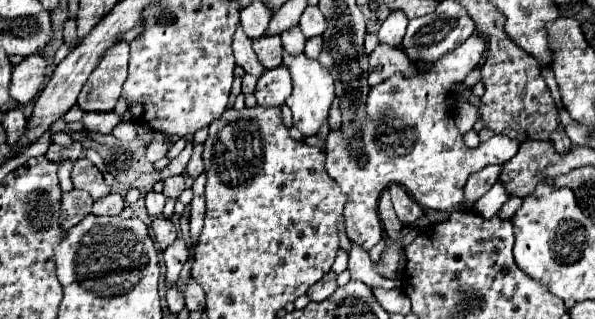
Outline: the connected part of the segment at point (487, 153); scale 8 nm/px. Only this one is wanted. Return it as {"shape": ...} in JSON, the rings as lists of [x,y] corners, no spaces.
{"shape":[[[472,35],[464,44],[442,56],[432,68],[420,68],[416,78],[404,78],[402,74],[390,76],[382,84],[374,86],[368,94],[366,114],[368,124],[362,130],[362,152],[368,154],[364,168],[350,172],[350,158],[346,140],[340,132],[330,132],[326,138],[326,172],[338,182],[348,202],[344,206],[346,234],[352,242],[370,250],[382,240],[382,224],[378,218],[378,198],[388,184],[404,184],[408,194],[424,208],[454,212],[462,204],[462,188],[472,172],[482,170],[488,164],[500,164],[510,160],[518,152],[518,142],[508,136],[492,136],[476,150],[468,150],[462,142],[462,134],[456,130],[452,112],[442,108],[448,92],[454,84],[462,82],[466,74],[478,66],[486,50],[486,42]]]}

